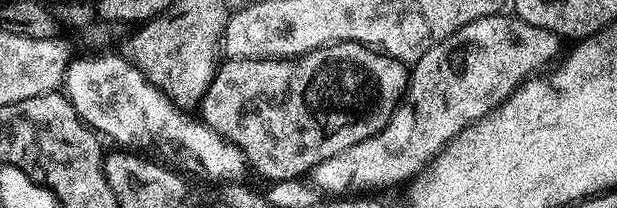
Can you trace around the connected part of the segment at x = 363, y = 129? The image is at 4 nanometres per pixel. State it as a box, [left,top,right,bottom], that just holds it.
[198,42,410,183]

